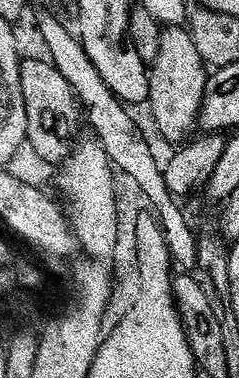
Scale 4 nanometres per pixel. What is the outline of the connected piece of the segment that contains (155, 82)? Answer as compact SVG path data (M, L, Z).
M183 24L163 26L158 39L158 59L150 63L146 102L147 108L152 108L152 121L156 124L154 129L157 134L173 143L187 142L193 136L192 128L195 130L198 125L205 80L204 60L202 55L198 55L198 47L194 47L194 39L187 28Z

